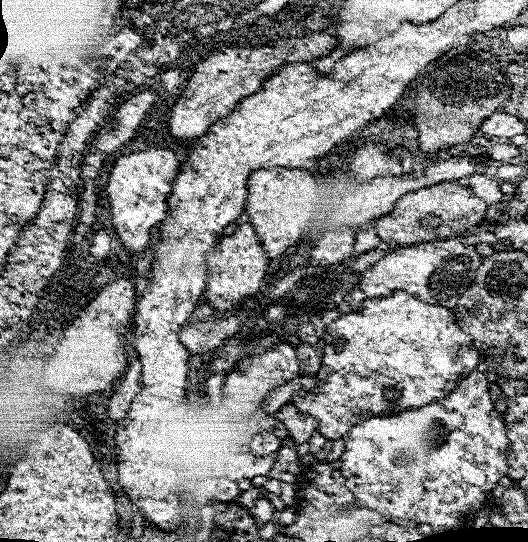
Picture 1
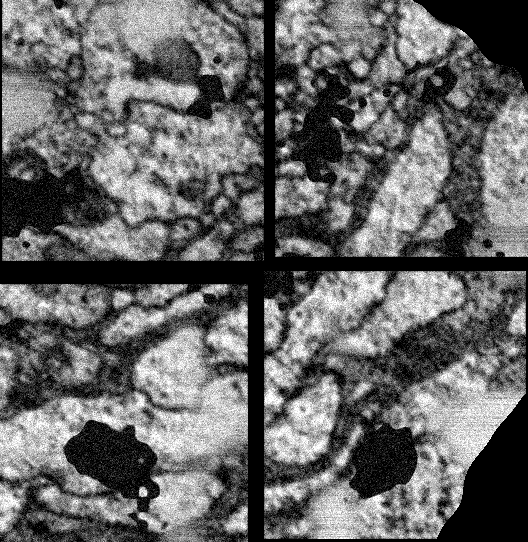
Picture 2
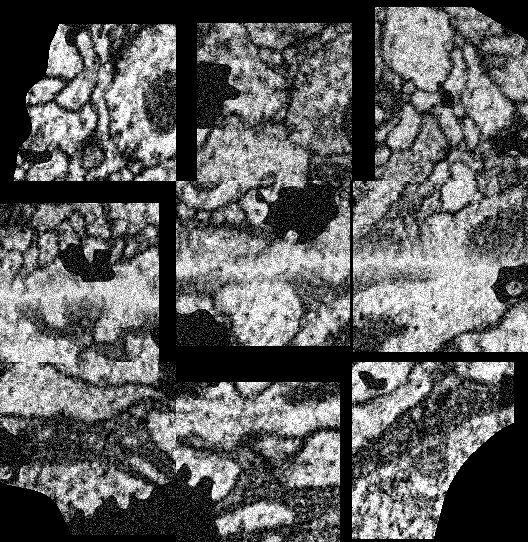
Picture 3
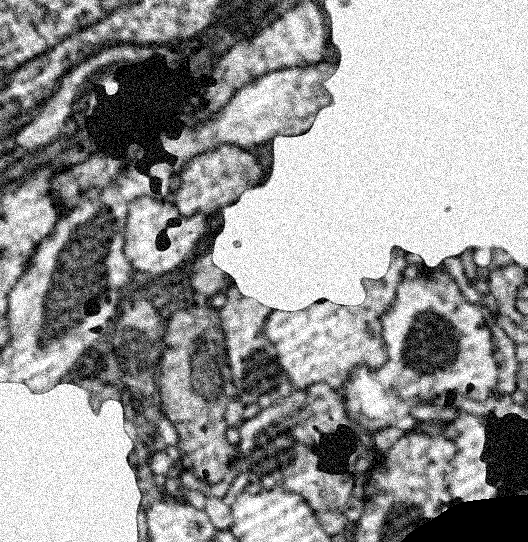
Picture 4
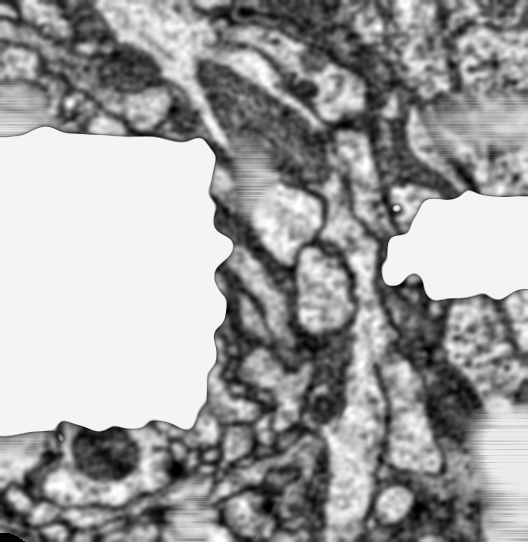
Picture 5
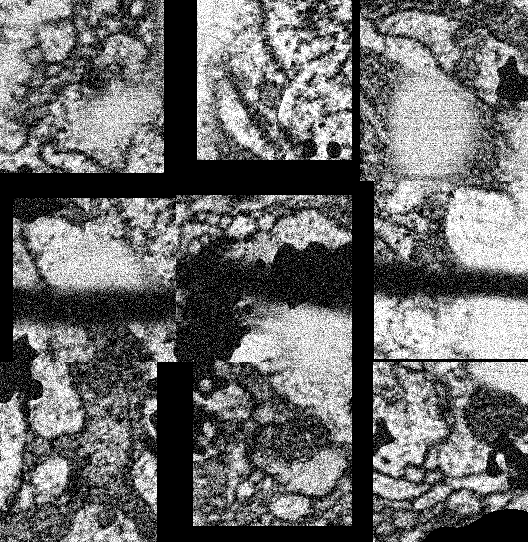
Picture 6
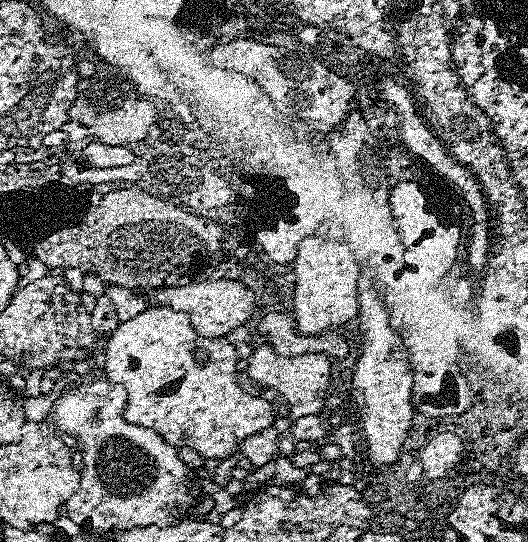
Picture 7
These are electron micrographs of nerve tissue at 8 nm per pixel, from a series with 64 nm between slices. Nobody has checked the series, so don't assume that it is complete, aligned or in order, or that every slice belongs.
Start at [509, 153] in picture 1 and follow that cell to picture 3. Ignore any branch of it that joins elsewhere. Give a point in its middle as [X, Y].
[464, 175]

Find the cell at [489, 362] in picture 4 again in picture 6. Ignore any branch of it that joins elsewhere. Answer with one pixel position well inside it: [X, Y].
[501, 422]

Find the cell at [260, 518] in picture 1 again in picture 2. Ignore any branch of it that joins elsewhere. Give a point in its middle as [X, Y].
[352, 49]

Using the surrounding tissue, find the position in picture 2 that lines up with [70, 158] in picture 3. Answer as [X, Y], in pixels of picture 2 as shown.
[299, 56]

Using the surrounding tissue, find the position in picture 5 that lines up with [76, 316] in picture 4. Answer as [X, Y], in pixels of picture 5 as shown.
[232, 120]

